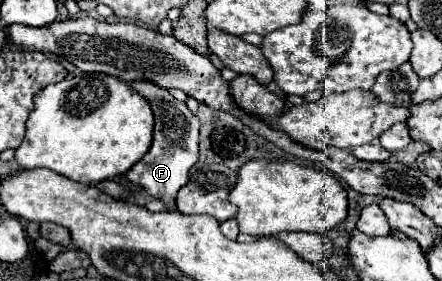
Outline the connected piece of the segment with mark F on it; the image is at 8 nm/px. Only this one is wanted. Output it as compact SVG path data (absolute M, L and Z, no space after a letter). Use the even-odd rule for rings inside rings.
M130 82L132 88L140 96L144 96L154 112L156 124L154 124L154 142L152 148L146 152L146 156L136 162L126 178L132 184L140 184L150 192L154 198L160 198L166 202L168 210L176 210L174 200L178 190L188 182L188 170L198 160L198 118L188 110L188 106L180 100L176 100L168 90L156 86L154 82Z

